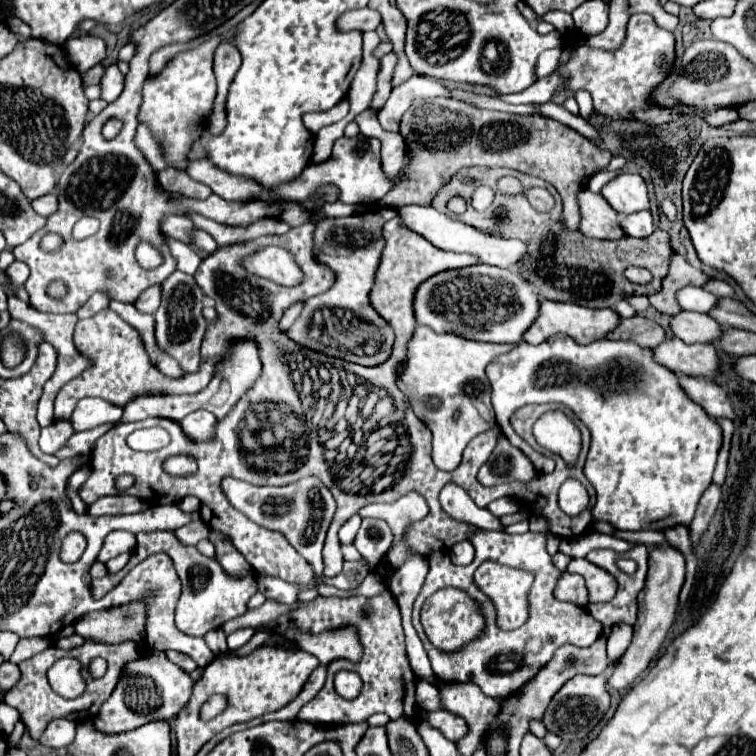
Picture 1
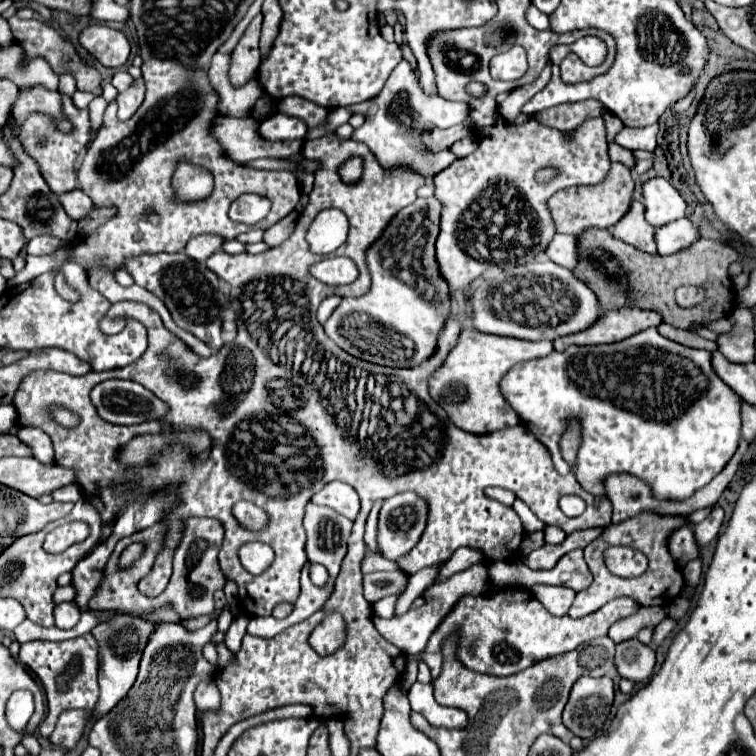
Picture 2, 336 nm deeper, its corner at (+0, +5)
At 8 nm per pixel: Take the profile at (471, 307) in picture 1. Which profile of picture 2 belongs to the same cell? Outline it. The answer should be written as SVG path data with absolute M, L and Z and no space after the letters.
M532 261L512 269L510 279L484 281L474 291L474 327L482 333L542 341L580 333L600 317L598 297L576 275L554 261Z

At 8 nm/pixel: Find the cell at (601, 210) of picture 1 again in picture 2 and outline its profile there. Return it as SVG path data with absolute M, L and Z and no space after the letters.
M632 201L630 211L610 231L618 239L634 245L640 251L658 253L656 251L656 241L654 241L654 231L656 229L652 225L648 225L648 221L644 219L644 205L640 201Z

